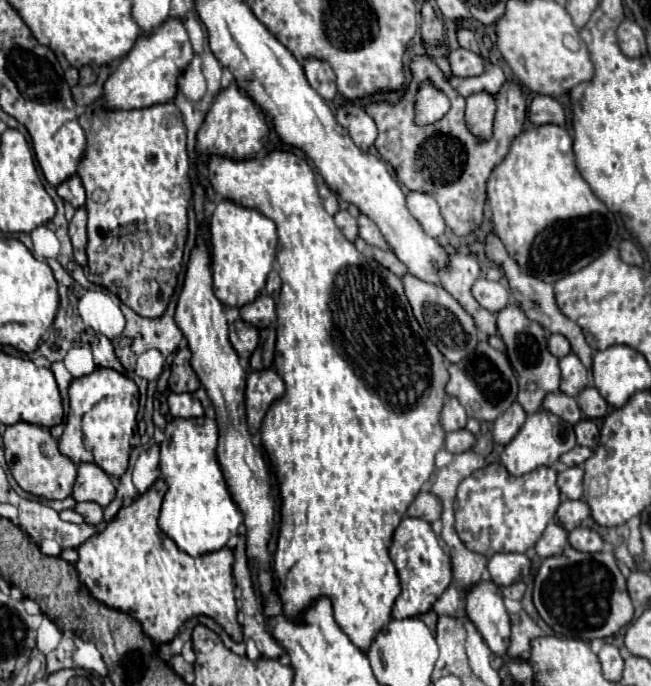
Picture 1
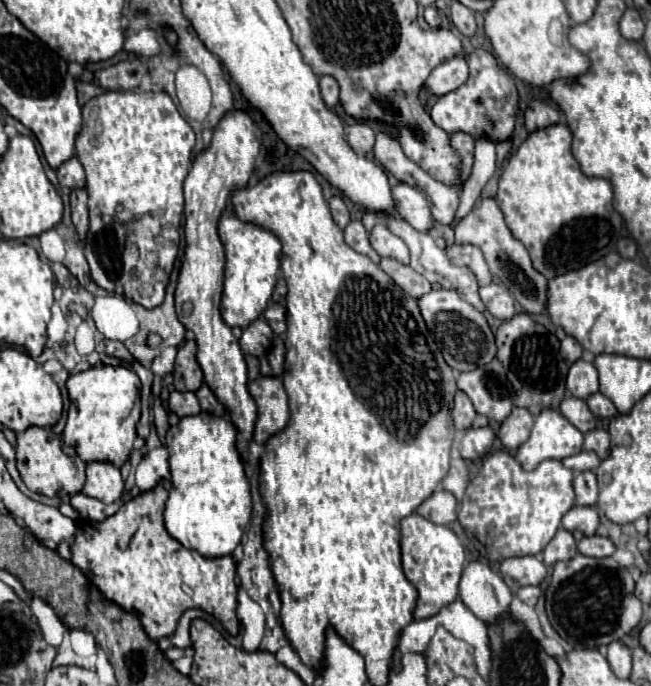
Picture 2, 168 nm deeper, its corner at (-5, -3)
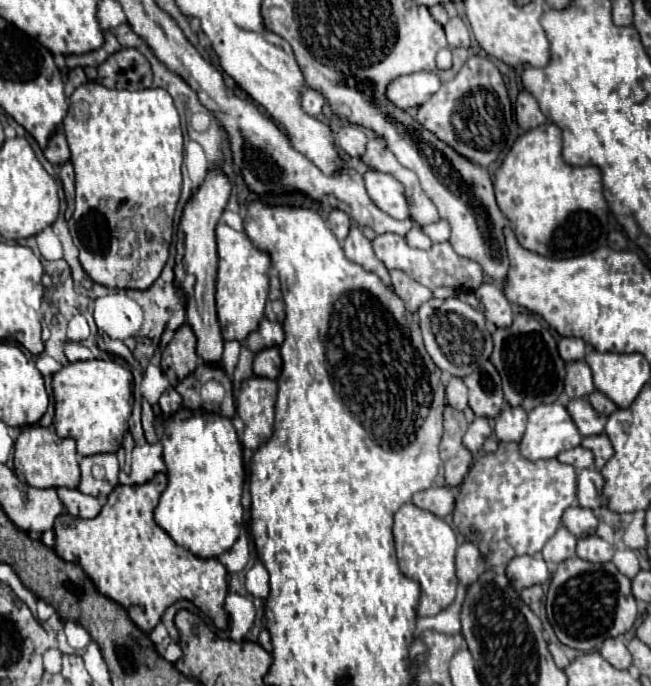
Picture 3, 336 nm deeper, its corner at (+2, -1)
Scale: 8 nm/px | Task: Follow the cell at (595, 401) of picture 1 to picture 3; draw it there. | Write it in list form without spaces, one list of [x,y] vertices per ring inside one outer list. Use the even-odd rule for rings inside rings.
[[[594,390],[594,392],[588,396],[588,400],[590,400],[590,404],[594,406],[594,410],[598,410],[598,412],[604,414],[604,416],[610,416],[610,414],[616,410],[616,404],[614,404],[610,398],[606,398],[602,392],[598,392],[598,390]]]

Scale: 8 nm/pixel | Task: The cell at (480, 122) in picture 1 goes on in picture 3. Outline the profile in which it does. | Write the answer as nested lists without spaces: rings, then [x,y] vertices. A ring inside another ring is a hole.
[[[438,220],[434,224],[422,226],[422,232],[432,240],[432,242],[446,242],[450,238],[450,226],[446,220]]]

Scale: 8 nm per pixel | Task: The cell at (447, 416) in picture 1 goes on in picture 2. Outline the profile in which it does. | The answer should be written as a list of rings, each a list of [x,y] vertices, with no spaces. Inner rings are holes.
[[[457,392],[457,396],[455,396],[455,406],[453,406],[451,416],[453,416],[453,422],[455,422],[455,428],[457,428],[457,430],[467,430],[467,428],[471,428],[471,422],[475,420],[477,412],[475,412],[471,400],[469,400],[463,392]]]

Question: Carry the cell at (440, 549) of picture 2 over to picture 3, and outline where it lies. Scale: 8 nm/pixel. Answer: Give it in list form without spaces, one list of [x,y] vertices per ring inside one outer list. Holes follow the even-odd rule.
[[[406,502],[394,516],[394,538],[396,538],[400,572],[422,586],[418,616],[434,616],[442,612],[446,606],[450,606],[450,602],[454,602],[458,588],[458,578],[454,568],[454,554],[458,542],[454,530],[444,518],[438,518],[428,510],[422,510],[412,502]]]

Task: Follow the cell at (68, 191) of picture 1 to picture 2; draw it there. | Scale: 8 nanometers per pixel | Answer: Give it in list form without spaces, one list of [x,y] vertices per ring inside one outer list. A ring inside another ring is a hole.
[[[71,158],[65,164],[61,164],[61,168],[57,170],[57,178],[63,188],[69,188],[69,190],[85,188],[85,170],[77,158]]]

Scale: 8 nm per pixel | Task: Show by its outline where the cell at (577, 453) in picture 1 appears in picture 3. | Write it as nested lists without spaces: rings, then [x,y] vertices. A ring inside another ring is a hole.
[[[576,446],[572,450],[560,452],[558,460],[564,462],[564,464],[572,464],[576,468],[576,472],[594,466],[594,454],[590,450],[586,450],[586,448],[582,448],[582,446]]]

